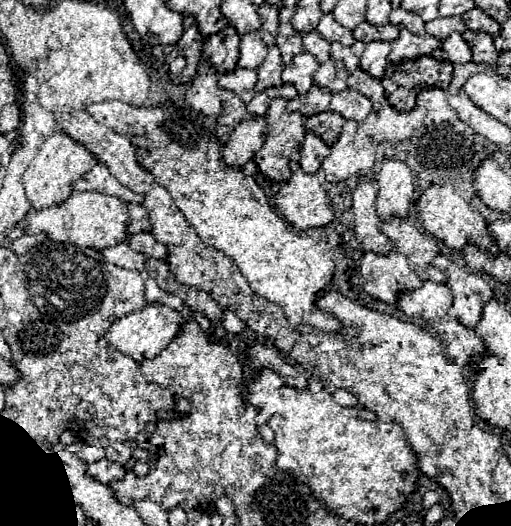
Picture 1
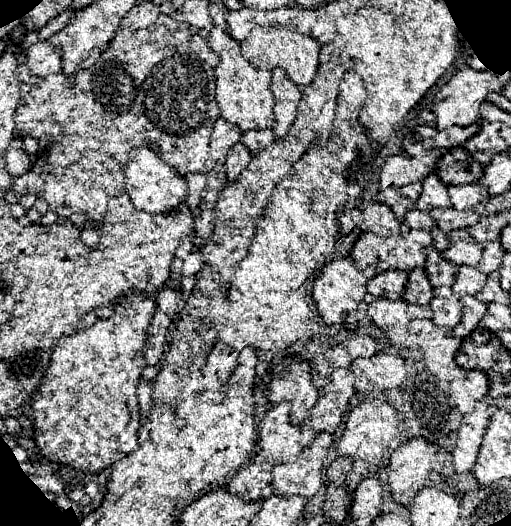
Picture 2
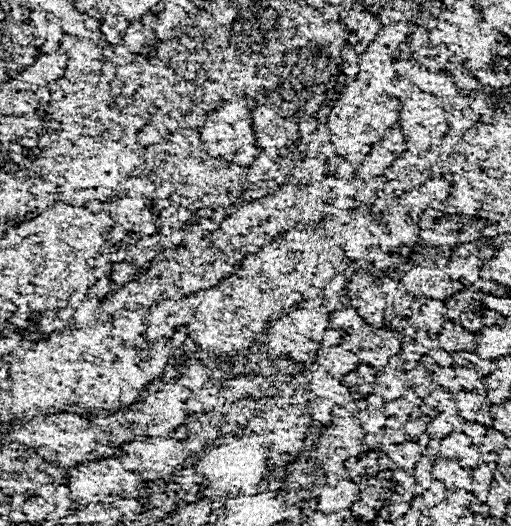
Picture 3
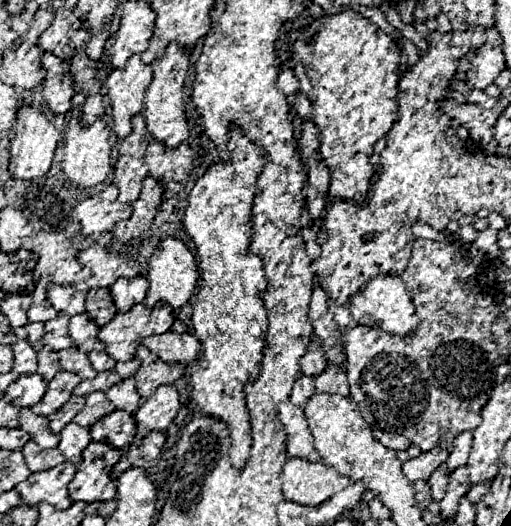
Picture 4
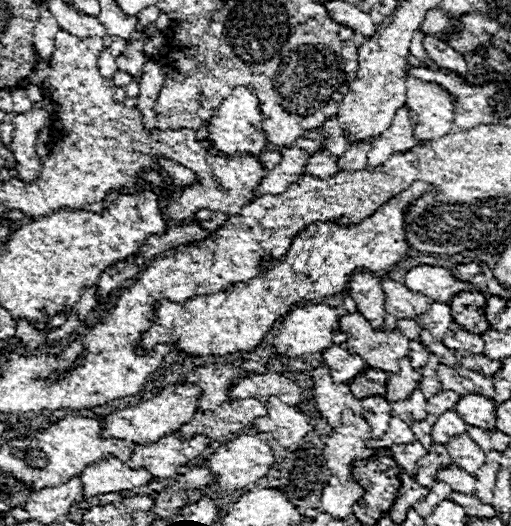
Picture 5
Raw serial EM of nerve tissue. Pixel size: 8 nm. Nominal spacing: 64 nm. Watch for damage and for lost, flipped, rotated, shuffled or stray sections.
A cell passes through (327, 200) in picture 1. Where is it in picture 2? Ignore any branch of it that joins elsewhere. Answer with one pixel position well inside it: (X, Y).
(341, 287)

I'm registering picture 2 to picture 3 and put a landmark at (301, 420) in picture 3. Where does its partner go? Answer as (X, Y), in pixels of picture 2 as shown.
(393, 354)

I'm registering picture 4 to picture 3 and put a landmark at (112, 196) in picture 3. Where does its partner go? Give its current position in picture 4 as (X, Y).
(381, 166)

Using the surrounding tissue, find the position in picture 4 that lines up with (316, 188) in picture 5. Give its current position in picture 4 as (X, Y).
(294, 351)

